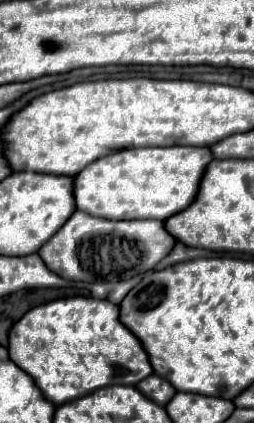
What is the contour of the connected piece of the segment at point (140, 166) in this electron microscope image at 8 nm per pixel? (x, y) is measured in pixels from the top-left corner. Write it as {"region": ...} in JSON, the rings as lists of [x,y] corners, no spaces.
{"region":[[[137,147],[137,149],[121,149],[111,153],[109,157],[101,157],[87,165],[75,177],[75,203],[79,211],[85,211],[93,217],[105,219],[159,219],[165,221],[171,215],[187,209],[197,191],[203,177],[203,169],[213,161],[213,153],[209,147]]]}

